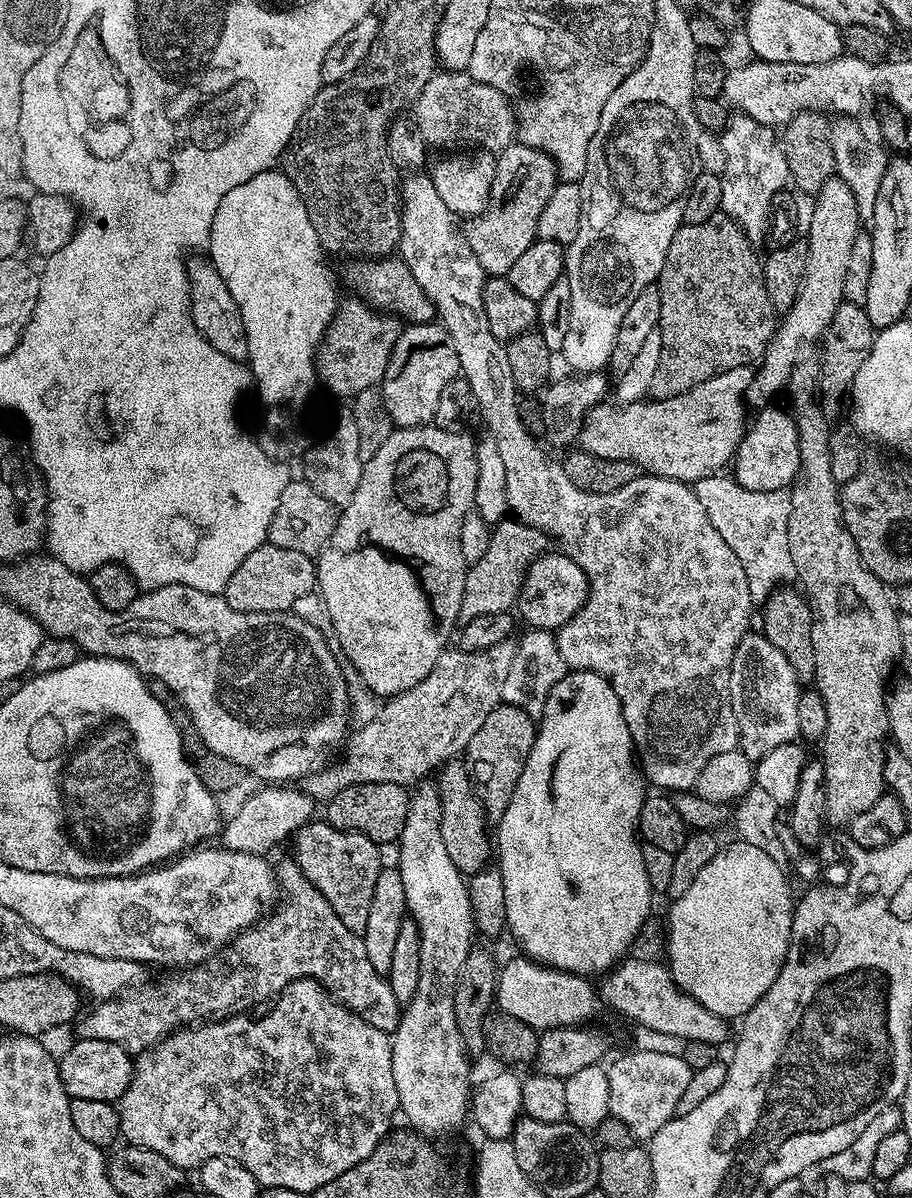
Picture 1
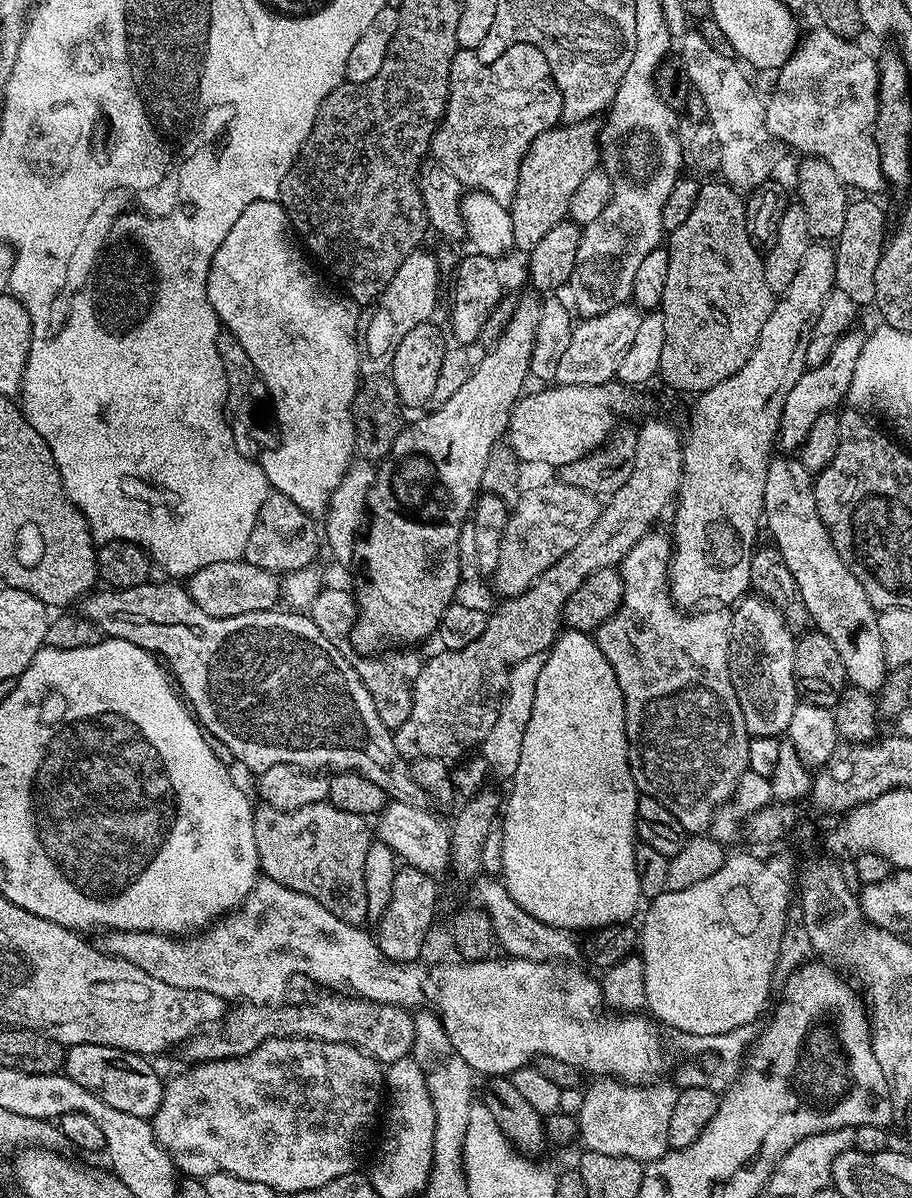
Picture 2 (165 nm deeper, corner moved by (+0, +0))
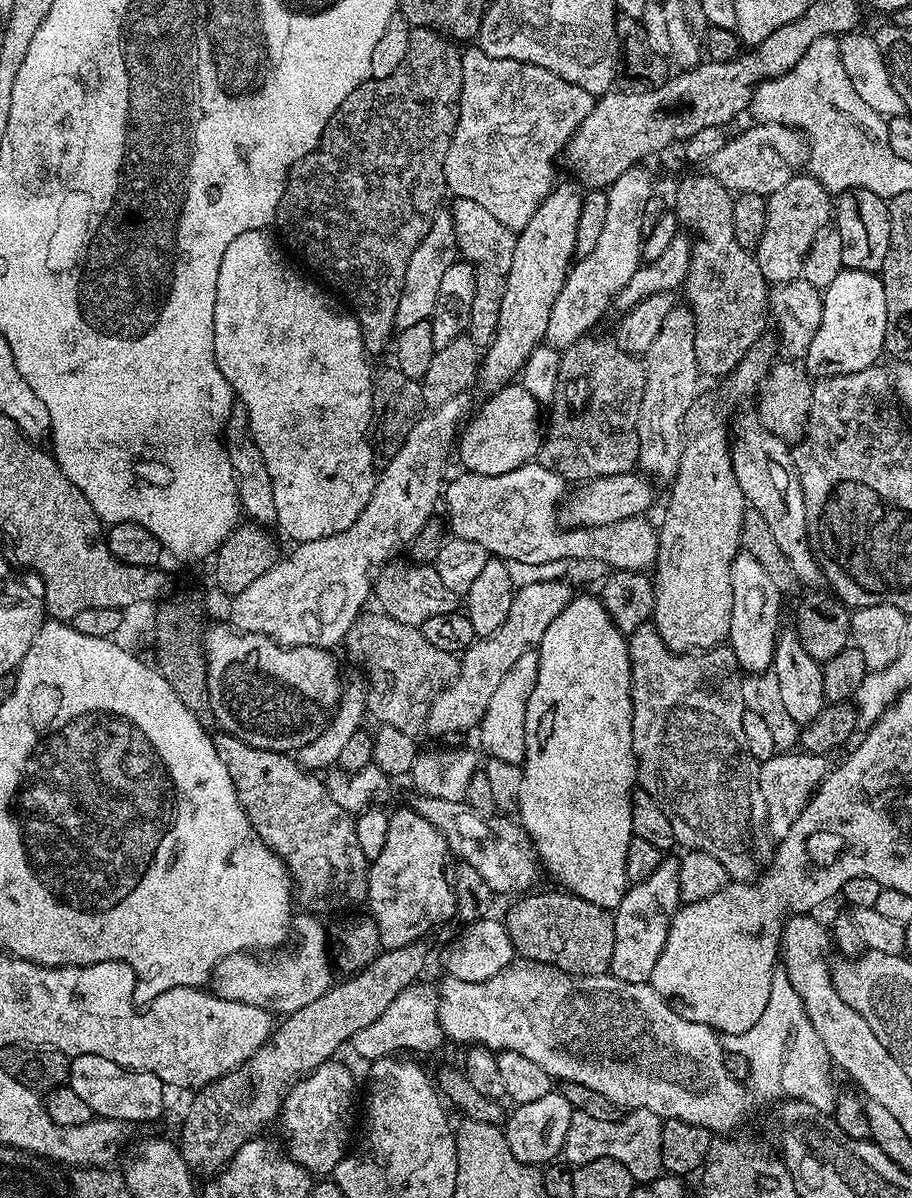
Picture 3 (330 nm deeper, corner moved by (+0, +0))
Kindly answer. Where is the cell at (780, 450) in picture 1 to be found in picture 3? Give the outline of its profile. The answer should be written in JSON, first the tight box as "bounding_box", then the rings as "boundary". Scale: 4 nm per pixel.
{"bounding_box":[803,268,886,378],"boundary":[[[845,268],[838,278],[834,278],[834,282],[830,282],[828,288],[823,289],[823,294],[822,326],[818,326],[818,334],[814,334],[814,342],[810,342],[810,350],[803,357],[803,367],[816,378],[854,374],[858,370],[873,367],[879,361],[876,359],[884,352],[886,338],[886,290],[879,275]]]}

